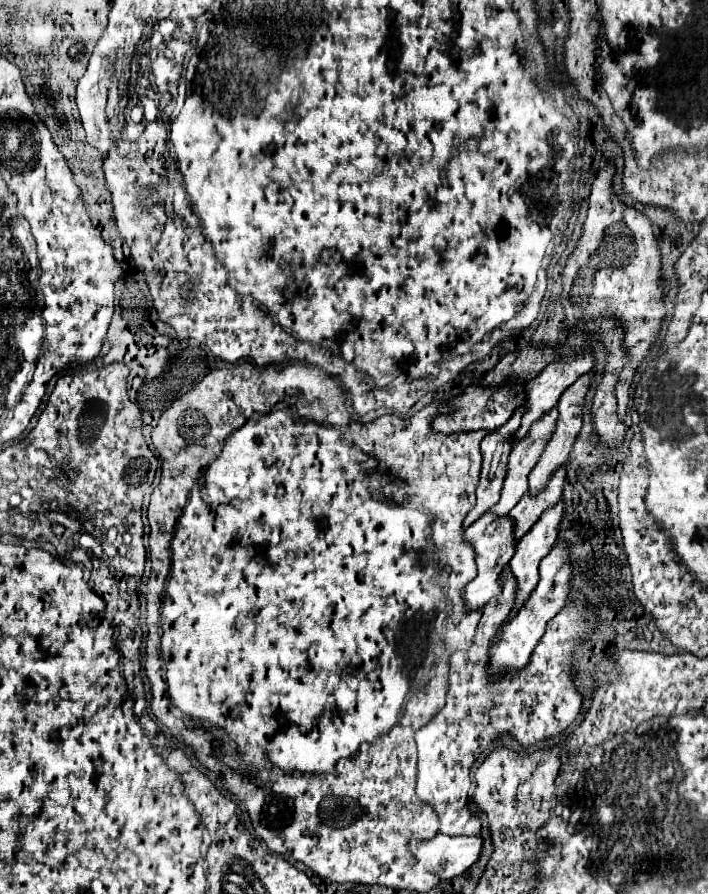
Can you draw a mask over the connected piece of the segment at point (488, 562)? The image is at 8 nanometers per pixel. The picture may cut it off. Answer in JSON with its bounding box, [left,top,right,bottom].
[463,511,515,609]

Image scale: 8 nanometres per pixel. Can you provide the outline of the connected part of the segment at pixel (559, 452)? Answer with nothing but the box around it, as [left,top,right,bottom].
[529,371,593,495]

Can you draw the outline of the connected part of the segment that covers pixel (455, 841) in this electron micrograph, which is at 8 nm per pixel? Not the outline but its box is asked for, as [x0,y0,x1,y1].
[411,835,483,877]

